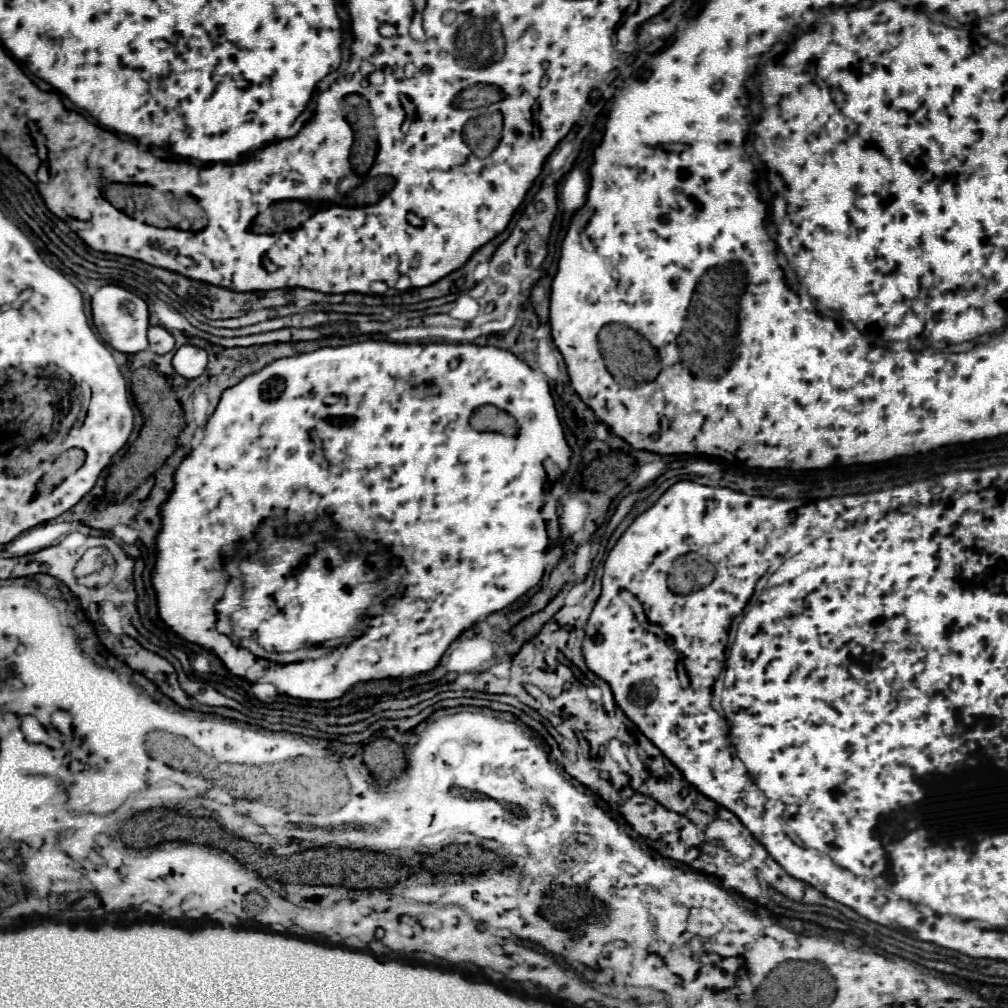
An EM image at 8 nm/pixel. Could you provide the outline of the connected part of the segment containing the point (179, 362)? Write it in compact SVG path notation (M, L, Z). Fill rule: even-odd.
M190 344L178 348L174 358L172 358L174 370L180 376L184 376L184 378L198 378L198 376L202 376L202 372L206 370L206 364L208 364L206 350L190 346Z

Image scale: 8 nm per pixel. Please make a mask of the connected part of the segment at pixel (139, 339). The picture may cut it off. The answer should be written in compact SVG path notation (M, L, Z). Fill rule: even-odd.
M116 284L102 286L92 296L92 318L94 318L94 326L98 328L102 340L110 344L114 350L124 352L124 354L136 354L148 348L146 332L150 328L150 312L148 312L146 302L134 292L120 288Z

